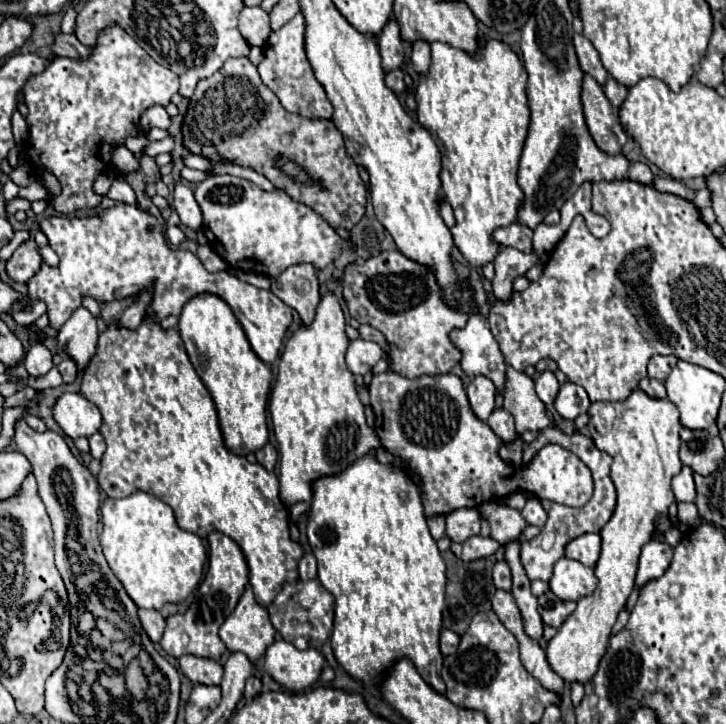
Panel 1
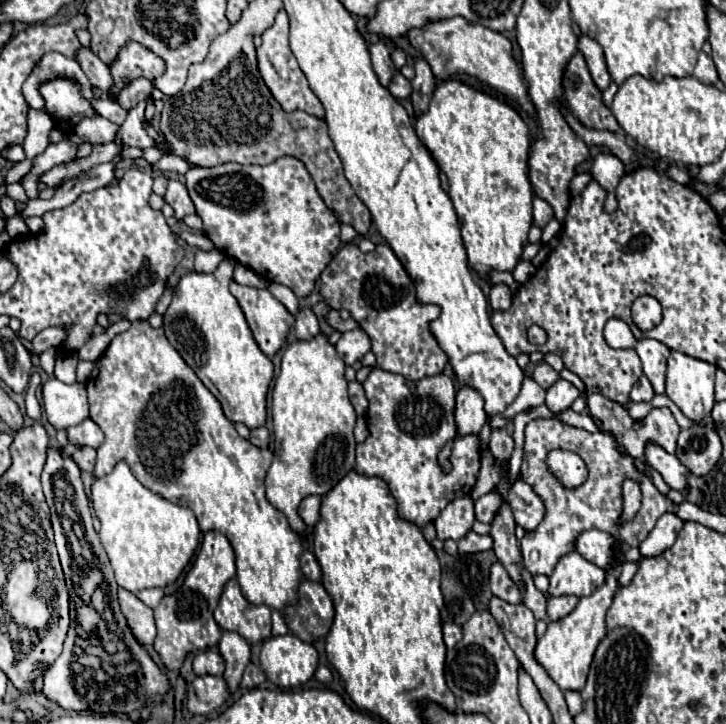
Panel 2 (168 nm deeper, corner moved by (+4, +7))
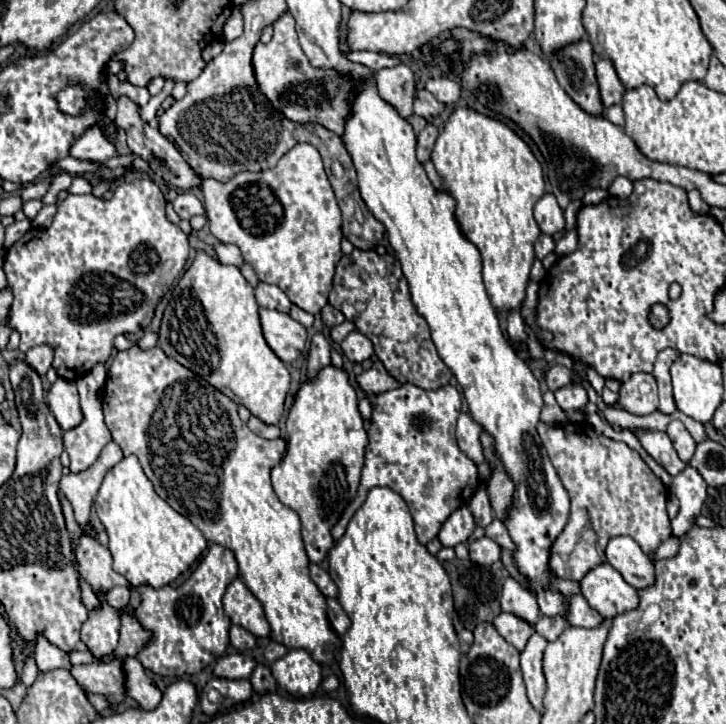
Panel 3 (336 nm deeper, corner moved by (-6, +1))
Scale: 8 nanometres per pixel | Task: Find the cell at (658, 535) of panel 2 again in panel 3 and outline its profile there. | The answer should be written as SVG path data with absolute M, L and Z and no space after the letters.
M687 465L683 469L683 473L677 473L673 477L671 491L677 495L677 499L681 503L681 509L679 509L677 517L671 521L673 535L683 537L693 527L695 517L701 511L701 505L707 497L707 485L705 485L701 473L695 467Z

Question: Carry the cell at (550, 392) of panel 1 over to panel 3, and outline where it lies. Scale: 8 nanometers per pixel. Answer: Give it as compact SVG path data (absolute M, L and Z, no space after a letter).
M553 365L549 369L545 381L547 381L547 385L549 385L551 391L557 391L557 389L561 389L561 387L565 387L565 385L571 383L571 371L567 367L563 367L563 365Z

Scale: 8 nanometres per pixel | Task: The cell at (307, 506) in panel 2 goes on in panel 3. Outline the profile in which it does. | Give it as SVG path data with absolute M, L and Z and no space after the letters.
M405 383L397 389L385 391L371 399L373 415L369 429L369 447L357 497L343 511L339 523L333 527L333 539L343 537L351 517L363 505L369 489L389 487L399 493L411 509L415 533L421 545L437 537L443 521L459 507L467 505L479 487L477 467L467 459L455 441L455 421L461 413L461 395L453 385L437 391L427 391Z

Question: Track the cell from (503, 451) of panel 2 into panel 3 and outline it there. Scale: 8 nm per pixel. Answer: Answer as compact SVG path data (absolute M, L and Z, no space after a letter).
M501 465L495 467L493 477L487 485L487 493L489 493L489 499L491 499L491 507L493 507L493 517L503 521L505 515L509 513L509 507L511 507L513 481L509 479L509 475L503 471Z

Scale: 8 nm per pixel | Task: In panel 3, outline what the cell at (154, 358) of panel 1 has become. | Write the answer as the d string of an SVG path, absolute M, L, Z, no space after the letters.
M139 347L119 351L109 365L101 401L113 441L123 449L123 455L139 457L141 467L159 497L177 513L185 515L209 543L233 551L239 565L239 577L265 609L271 625L269 637L289 649L309 651L319 665L337 661L341 639L331 625L327 625L325 597L309 577L309 559L303 549L299 517L277 499L271 487L269 473L285 453L285 439L277 437L275 441L267 441L251 433L247 423L237 415L237 405L227 395L169 359L159 347L149 351L141 351Z

